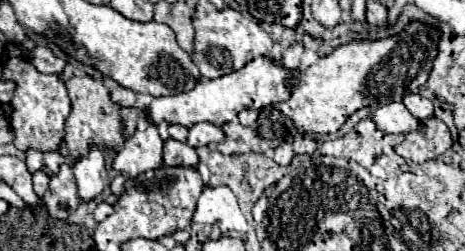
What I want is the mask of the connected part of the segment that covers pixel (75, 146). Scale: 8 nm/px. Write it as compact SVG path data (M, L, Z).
M89 74L73 76L71 80L67 80L67 90L71 96L71 114L67 118L67 128L65 128L69 160L79 160L81 156L85 156L89 152L91 146L111 148L111 150L119 152L125 142L121 136L121 114L119 114L121 106L117 106L111 100L109 88L105 88L103 80L89 76Z

